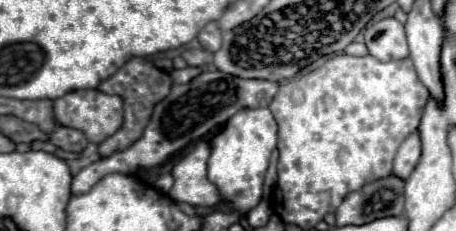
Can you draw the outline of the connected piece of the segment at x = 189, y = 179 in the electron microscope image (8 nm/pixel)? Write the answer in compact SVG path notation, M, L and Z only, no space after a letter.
M206 141L196 143L196 147L182 157L174 169L174 185L168 193L172 201L184 201L190 205L200 205L200 207L214 207L222 201L218 189L208 181L206 177L206 163L210 157L210 147Z

